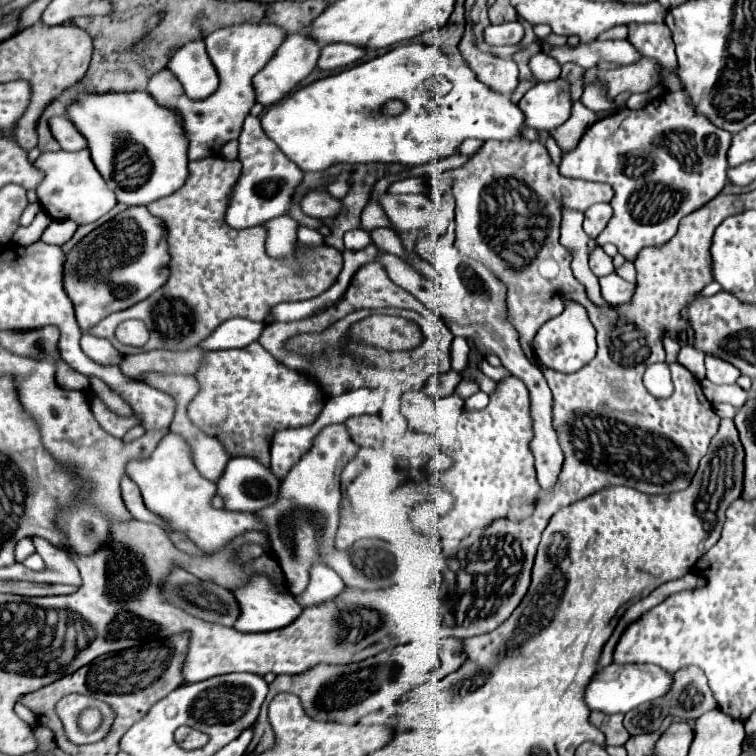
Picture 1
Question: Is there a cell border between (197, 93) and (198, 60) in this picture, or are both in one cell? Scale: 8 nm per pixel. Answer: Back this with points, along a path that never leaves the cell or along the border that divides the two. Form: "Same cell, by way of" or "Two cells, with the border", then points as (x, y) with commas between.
Same cell, by way of (199, 75)

